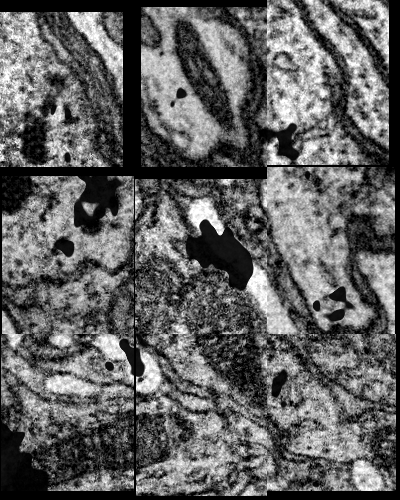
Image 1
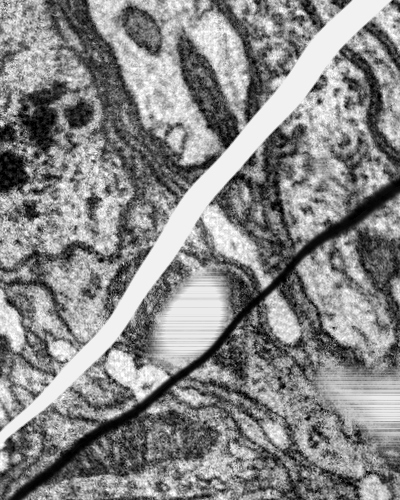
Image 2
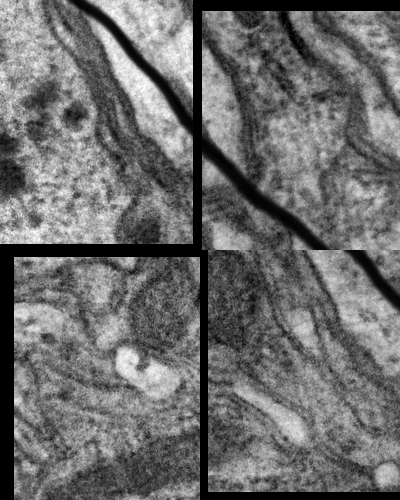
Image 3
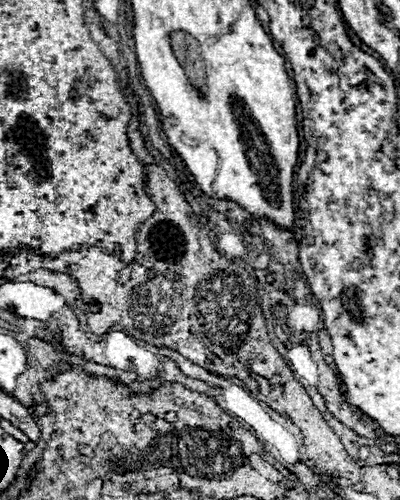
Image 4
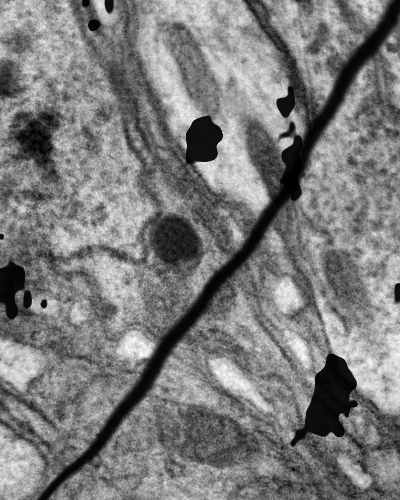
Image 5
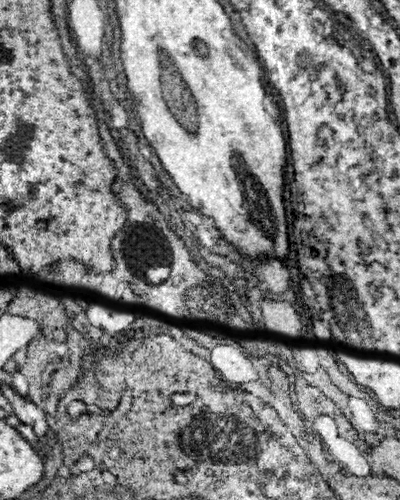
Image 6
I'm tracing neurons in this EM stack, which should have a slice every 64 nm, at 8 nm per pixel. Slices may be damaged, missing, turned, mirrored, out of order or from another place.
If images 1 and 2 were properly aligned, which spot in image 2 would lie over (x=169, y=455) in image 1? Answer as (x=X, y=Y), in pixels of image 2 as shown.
(x=168, y=458)

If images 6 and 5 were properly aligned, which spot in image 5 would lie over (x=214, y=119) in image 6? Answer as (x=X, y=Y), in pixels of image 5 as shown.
(x=240, y=113)

